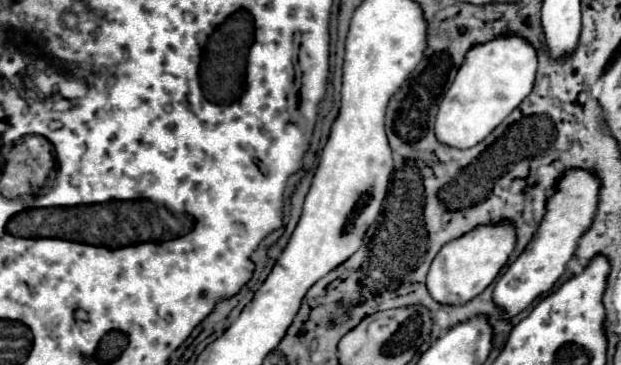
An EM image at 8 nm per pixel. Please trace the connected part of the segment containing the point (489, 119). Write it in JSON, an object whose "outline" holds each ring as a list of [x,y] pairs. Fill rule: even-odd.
{"outline":[[[503,33],[503,37],[473,45],[439,105],[435,121],[437,139],[457,149],[467,149],[483,141],[531,93],[535,71],[537,51],[523,37]]]}

